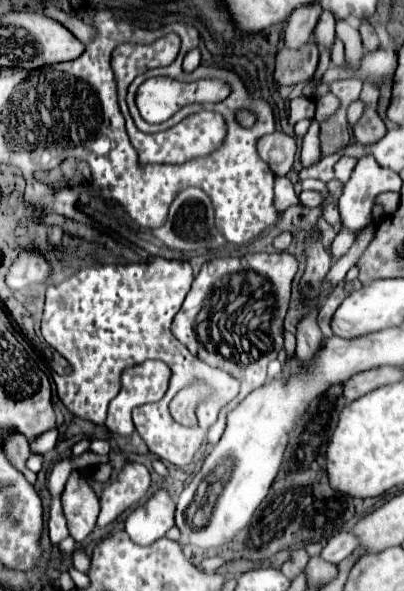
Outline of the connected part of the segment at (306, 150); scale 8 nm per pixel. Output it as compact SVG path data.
M313 119L307 135L303 137L303 143L301 143L301 165L303 167L311 167L315 165L317 161L321 161L321 145L319 145L319 123Z

